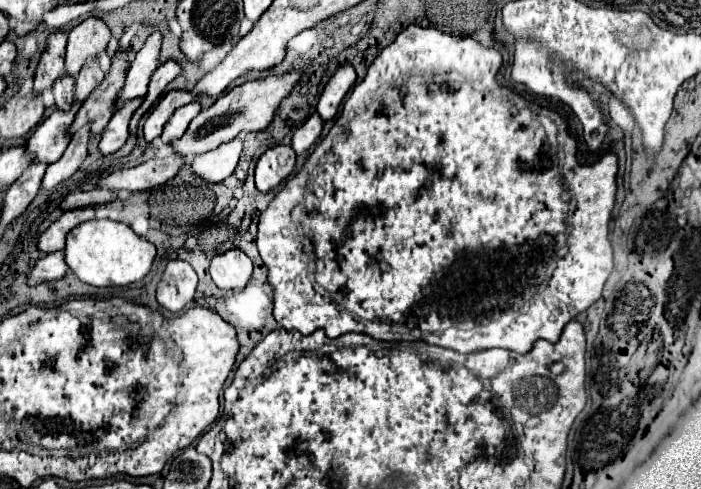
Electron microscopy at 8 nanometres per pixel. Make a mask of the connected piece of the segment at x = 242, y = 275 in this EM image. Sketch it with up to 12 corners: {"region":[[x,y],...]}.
{"region":[[240,249],[212,257],[220,289],[244,289],[252,261]]}

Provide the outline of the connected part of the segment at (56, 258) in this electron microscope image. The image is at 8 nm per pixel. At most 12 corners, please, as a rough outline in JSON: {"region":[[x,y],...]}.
{"region":[[64,253],[40,257],[28,275],[38,285],[66,275]]}

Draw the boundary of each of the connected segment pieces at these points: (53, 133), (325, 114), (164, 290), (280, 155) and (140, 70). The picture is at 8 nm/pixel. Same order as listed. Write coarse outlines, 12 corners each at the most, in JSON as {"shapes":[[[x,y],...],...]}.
{"shapes":[[[56,109],[30,135],[34,161],[54,163],[70,143],[70,125],[80,109]],[[342,63],[324,85],[318,113],[332,119],[356,81],[354,67]],[[168,261],[158,303],[180,311],[194,299],[198,277],[190,263]],[[290,145],[266,149],[256,163],[256,187],[270,191],[296,165]],[[154,31],[136,53],[118,107],[144,97],[160,65],[162,33]]]}

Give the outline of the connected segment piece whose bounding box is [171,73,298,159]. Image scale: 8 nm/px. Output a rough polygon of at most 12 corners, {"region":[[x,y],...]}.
{"region":[[298,73],[234,87],[172,141],[186,159],[266,129]]}

